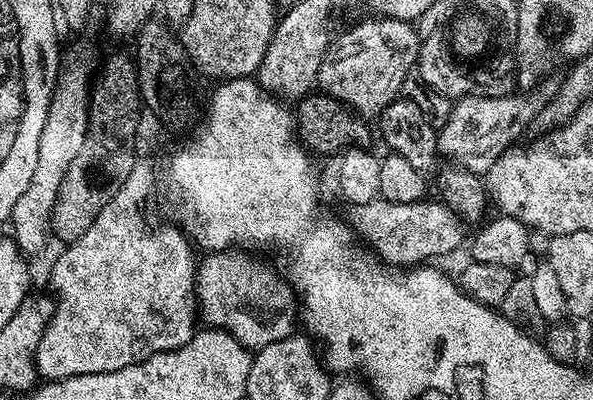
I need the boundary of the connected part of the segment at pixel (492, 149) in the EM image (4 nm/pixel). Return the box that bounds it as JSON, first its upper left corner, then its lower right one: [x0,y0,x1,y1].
[437,91,549,175]

